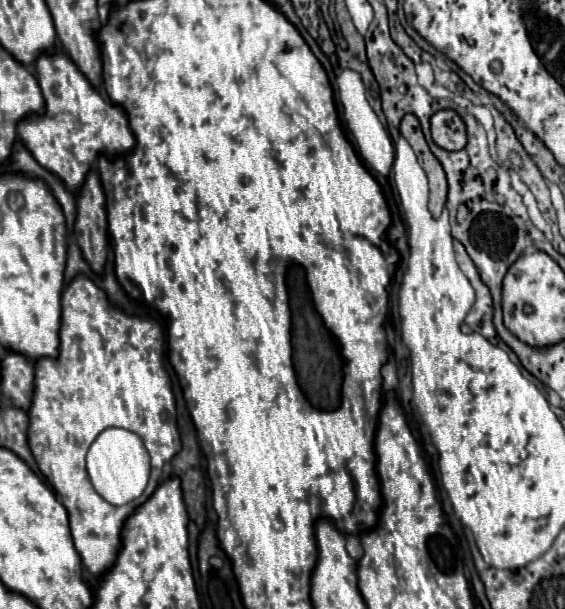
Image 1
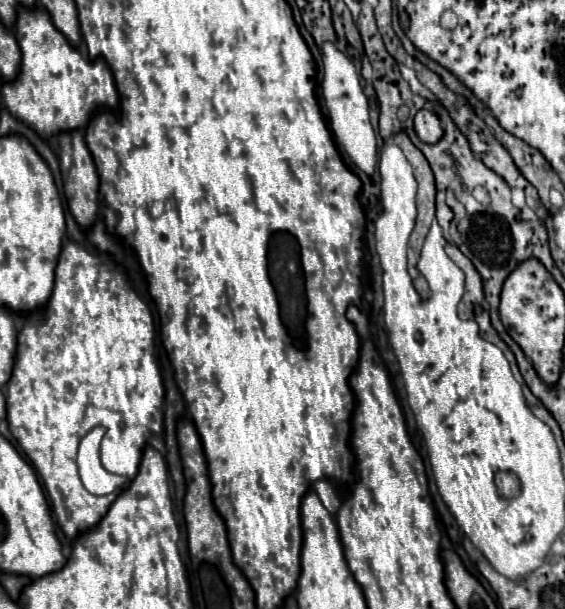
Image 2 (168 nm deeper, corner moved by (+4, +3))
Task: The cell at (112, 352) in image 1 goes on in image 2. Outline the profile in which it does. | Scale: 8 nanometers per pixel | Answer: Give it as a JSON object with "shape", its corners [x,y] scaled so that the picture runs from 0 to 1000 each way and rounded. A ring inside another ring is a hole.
{"shape":[[[113,394],[110,414],[106,414],[106,424],[103,424],[103,437],[99,437],[99,463],[96,463],[96,473],[92,473],[92,483],[88,483],[81,502],[39,516],[39,542],[32,545],[21,617],[11,627],[11,680],[14,680],[18,709],[32,722],[32,729],[39,732],[46,749],[53,752],[53,759],[64,768],[67,782],[74,785],[78,801],[81,801],[81,808],[85,808],[85,814],[92,821],[99,857],[103,857],[103,864],[110,867],[110,874],[120,883],[135,883],[135,877],[142,877],[142,870],[156,870],[156,864],[170,864],[170,857],[177,857],[177,851],[191,841],[191,831],[205,818],[202,811],[188,811],[188,814],[159,811],[145,798],[142,782],[138,782],[138,768],[135,768],[135,742],[138,742],[142,722],[163,703],[184,700],[188,713],[184,713],[184,719],[177,726],[177,759],[181,759],[181,765],[188,772],[195,772],[195,775],[241,775],[241,765],[248,762],[251,741],[258,726],[262,726],[262,716],[287,709],[287,657],[290,657],[290,631],[287,631],[283,604],[280,604],[276,588],[273,588],[273,532],[269,532],[269,519],[265,519],[262,502],[237,479],[237,473],[230,466],[230,456],[219,450],[216,437],[198,430],[195,417],[163,417],[145,401],[138,401],[131,394]]]}

